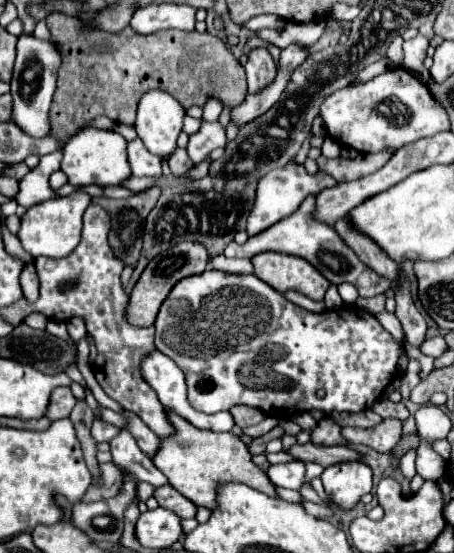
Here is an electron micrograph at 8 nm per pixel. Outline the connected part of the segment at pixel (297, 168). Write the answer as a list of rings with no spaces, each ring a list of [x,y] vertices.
[[[288,162],[282,170],[272,170],[270,174],[266,174],[260,182],[258,182],[258,190],[256,190],[256,202],[254,202],[254,210],[250,212],[248,218],[248,226],[246,232],[248,236],[254,236],[262,230],[266,230],[268,226],[280,222],[282,218],[294,214],[298,210],[298,206],[308,198],[308,196],[316,196],[318,192],[336,186],[338,182],[324,170],[318,170],[316,174],[310,174],[302,164],[298,162]]]

